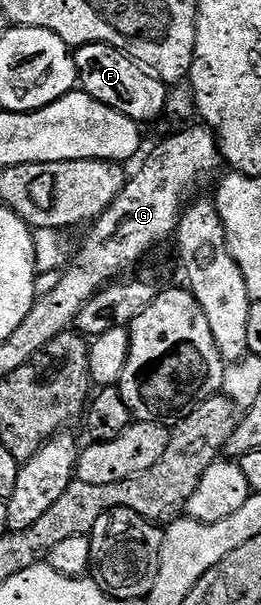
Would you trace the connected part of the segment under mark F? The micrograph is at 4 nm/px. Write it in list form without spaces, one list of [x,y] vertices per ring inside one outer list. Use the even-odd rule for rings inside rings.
[[[83,45],[76,50],[75,60],[80,88],[99,103],[107,103],[107,107],[127,115],[138,123],[166,116],[170,86],[123,51],[110,45]]]

